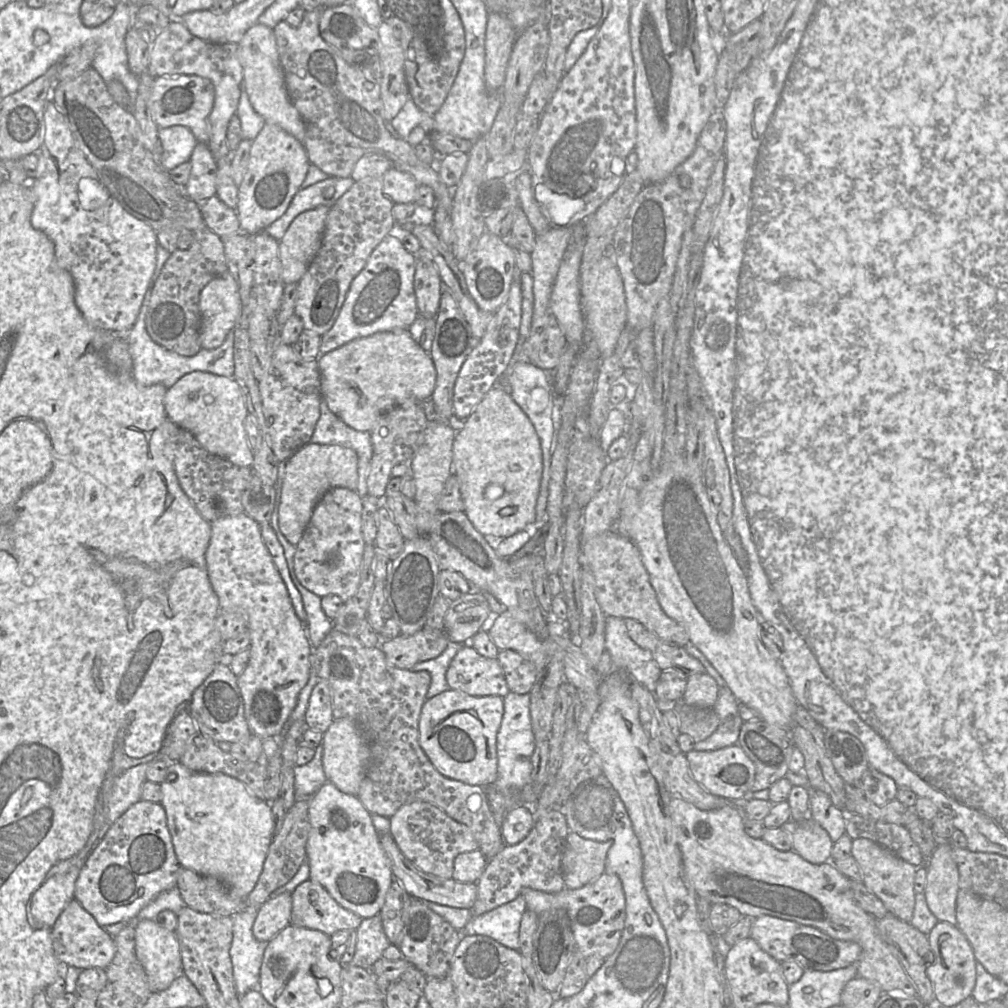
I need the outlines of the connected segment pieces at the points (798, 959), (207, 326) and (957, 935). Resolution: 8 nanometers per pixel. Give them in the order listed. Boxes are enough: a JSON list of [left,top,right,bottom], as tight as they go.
[[750,915,862,971],[199,271,241,348],[926,922,976,1007]]

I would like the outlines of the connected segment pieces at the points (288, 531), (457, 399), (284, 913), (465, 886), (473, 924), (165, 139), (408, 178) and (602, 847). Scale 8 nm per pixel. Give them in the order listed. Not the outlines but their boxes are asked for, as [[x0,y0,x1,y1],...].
[[274,442,358,545],[453,277,522,422],[252,892,291,941],[379,833,477,909],[459,895,526,950],[158,125,198,171],[381,167,419,203],[562,831,610,889]]

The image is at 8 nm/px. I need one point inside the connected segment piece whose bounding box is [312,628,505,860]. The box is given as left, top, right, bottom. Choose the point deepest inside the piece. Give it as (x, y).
(385, 702)

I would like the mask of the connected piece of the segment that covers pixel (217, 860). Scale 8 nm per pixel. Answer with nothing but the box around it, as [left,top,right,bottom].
[159,762,274,899]

